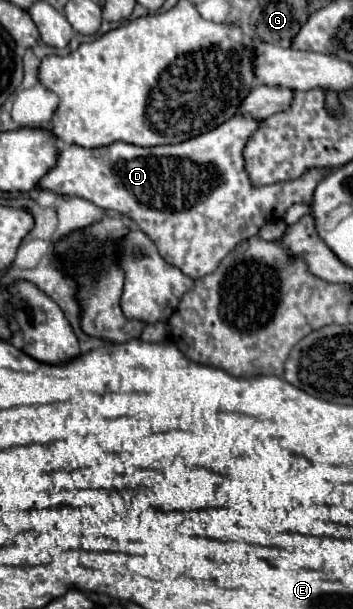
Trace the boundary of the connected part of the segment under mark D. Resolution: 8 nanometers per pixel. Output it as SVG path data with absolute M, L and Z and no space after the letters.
M238 114L218 128L180 144L152 148L114 142L90 150L72 144L58 152L56 164L38 186L54 194L78 196L104 210L130 216L154 240L166 262L178 266L192 278L200 278L202 274L214 272L240 240L252 238L262 224L276 220L278 208L282 218L288 206L296 202L310 204L318 180L328 172L308 170L294 182L252 188L244 172L242 146L258 124Z

